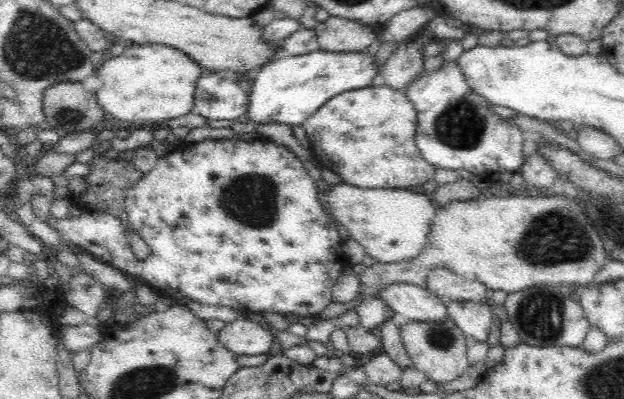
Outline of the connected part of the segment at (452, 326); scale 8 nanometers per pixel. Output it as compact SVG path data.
M451 317L440 322L404 320L400 330L403 343L411 358L411 365L425 373L429 379L437 383L447 383L466 372L468 362L465 335Z

